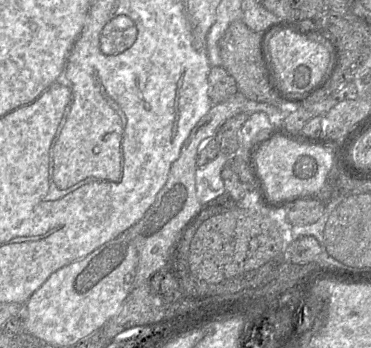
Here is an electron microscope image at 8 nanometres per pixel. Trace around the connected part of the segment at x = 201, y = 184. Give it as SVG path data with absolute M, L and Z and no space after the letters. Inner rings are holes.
M220 152L215 159L205 166L197 167L195 173L196 194L202 205L225 193L221 172L227 162L228 155Z

